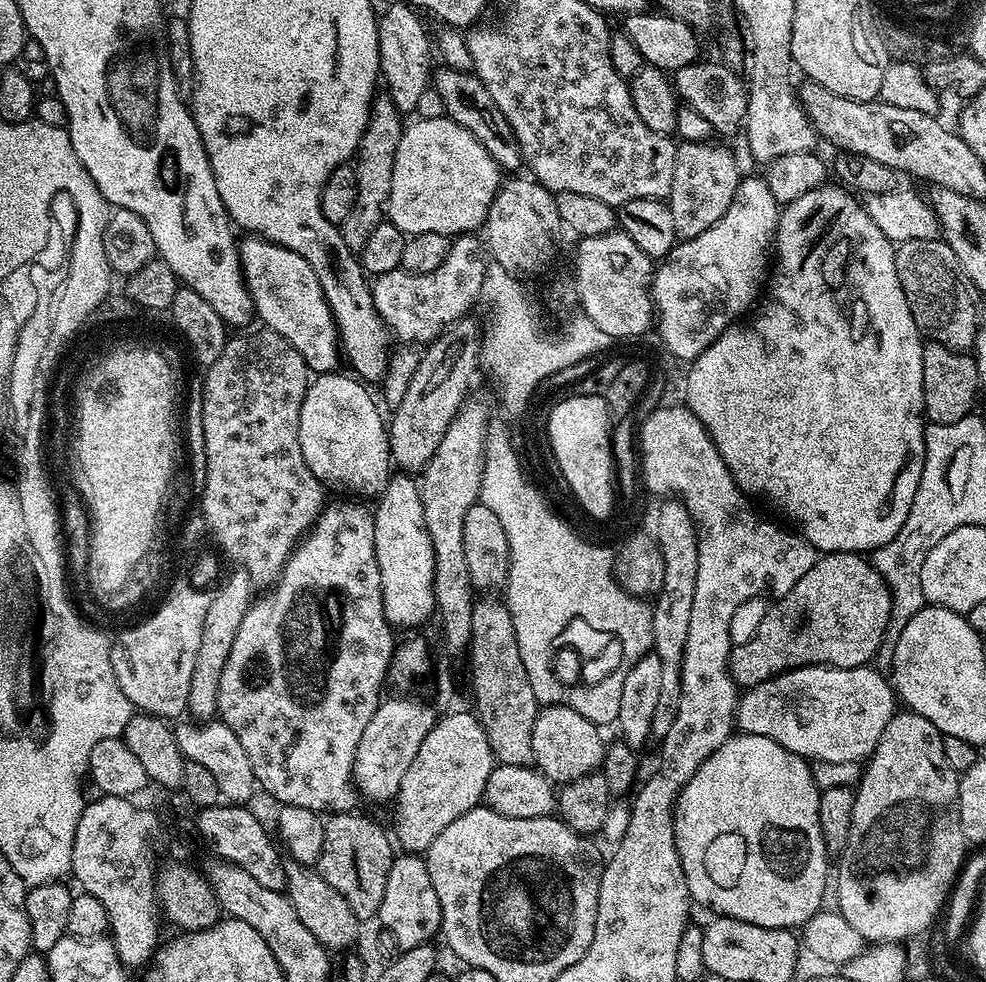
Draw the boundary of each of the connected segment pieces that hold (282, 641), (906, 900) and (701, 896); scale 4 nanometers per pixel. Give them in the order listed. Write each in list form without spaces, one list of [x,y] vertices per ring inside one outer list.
[[[344,500],[341,504],[329,503],[316,519],[307,536],[297,544],[292,557],[280,571],[280,576],[271,588],[257,595],[248,608],[246,618],[242,618],[242,627],[238,629],[238,638],[234,638],[234,647],[230,649],[230,658],[226,658],[226,670],[222,670],[222,682],[218,686],[218,716],[242,742],[250,766],[254,766],[256,783],[277,800],[277,805],[302,806],[321,814],[351,812],[357,807],[358,793],[352,783],[354,754],[358,750],[358,741],[362,739],[362,730],[366,722],[374,718],[374,710],[379,706],[382,693],[386,688],[388,666],[394,651],[394,628],[389,624],[383,610],[383,574],[379,570],[378,558],[375,556],[373,513],[360,504],[351,504]]]
[[[897,711],[886,722],[886,730],[882,730],[882,738],[878,738],[878,746],[863,765],[855,785],[850,838],[846,838],[844,851],[839,853],[840,865],[834,868],[835,907],[866,942],[889,946],[926,931],[932,919],[941,915],[966,860],[966,841],[956,805],[960,776],[946,760],[943,740],[934,722],[926,722],[922,714]]]
[[[733,734],[686,782],[686,786],[680,791],[676,800],[676,817],[674,818],[674,834],[676,835],[676,849],[678,858],[682,862],[682,870],[686,874],[686,886],[689,897],[696,900],[704,908],[709,908],[716,916],[729,916],[742,922],[750,922],[754,926],[766,926],[767,928],[786,928],[800,930],[808,919],[814,918],[825,903],[824,891],[830,888],[830,853],[822,842],[822,826],[818,822],[818,802],[821,789],[816,787],[816,780],[812,777],[812,768],[809,761],[801,756],[795,756],[790,750],[778,746],[770,738],[762,738],[758,734]]]

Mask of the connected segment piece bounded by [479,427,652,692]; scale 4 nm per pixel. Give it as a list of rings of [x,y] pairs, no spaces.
[[[493,427],[488,433],[488,439],[484,445],[484,469],[482,470],[482,482],[480,483],[479,503],[484,504],[490,510],[494,510],[494,514],[498,514],[498,522],[502,522],[502,530],[506,530],[506,542],[508,543],[508,582],[506,585],[506,603],[512,621],[514,622],[514,630],[518,638],[518,650],[522,654],[522,666],[526,666],[526,674],[530,678],[530,684],[536,684],[536,692],[544,692],[544,688],[548,688],[548,692],[552,692],[552,680],[550,674],[558,674],[558,672],[548,672],[548,648],[552,648],[552,636],[556,636],[556,632],[560,632],[560,628],[564,628],[564,624],[568,624],[568,616],[576,616],[576,612],[580,612],[580,616],[608,616],[608,620],[612,620],[612,628],[616,628],[616,632],[620,632],[620,636],[624,636],[624,652],[622,656],[628,656],[628,664],[632,667],[644,655],[652,652],[652,609],[641,597],[629,595],[626,589],[620,585],[617,577],[614,575],[614,552],[613,549],[599,548],[596,544],[584,540],[581,534],[568,532],[568,528],[564,524],[560,524],[559,520],[553,519],[540,499],[537,499],[536,492],[524,484],[521,480],[520,470],[517,467],[515,453],[517,445],[512,445],[512,440],[503,432],[502,429]]]

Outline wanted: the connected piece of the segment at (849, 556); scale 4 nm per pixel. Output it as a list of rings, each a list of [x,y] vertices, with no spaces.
[[[825,552],[814,562],[814,566],[810,566],[810,570],[806,570],[806,574],[802,574],[802,578],[798,578],[798,582],[794,582],[794,586],[785,596],[779,597],[775,601],[776,605],[761,618],[756,624],[756,637],[748,640],[745,644],[737,643],[732,649],[732,653],[728,655],[728,673],[732,675],[732,681],[741,689],[747,690],[758,686],[767,680],[773,680],[780,672],[786,672],[790,668],[805,668],[808,664],[829,664],[835,668],[862,668],[873,663],[877,659],[881,645],[886,642],[888,635],[888,623],[892,617],[892,592],[888,588],[888,584],[884,581],[884,576],[878,574],[878,570],[872,565],[871,559],[865,558],[859,552]]]

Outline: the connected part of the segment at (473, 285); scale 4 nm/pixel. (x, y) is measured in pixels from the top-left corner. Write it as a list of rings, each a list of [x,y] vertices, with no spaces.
[[[461,234],[452,241],[450,254],[438,270],[430,274],[410,274],[395,268],[371,281],[372,306],[377,308],[389,333],[408,346],[427,346],[437,340],[451,324],[465,319],[480,300],[486,260],[480,257],[482,240],[476,234]]]

